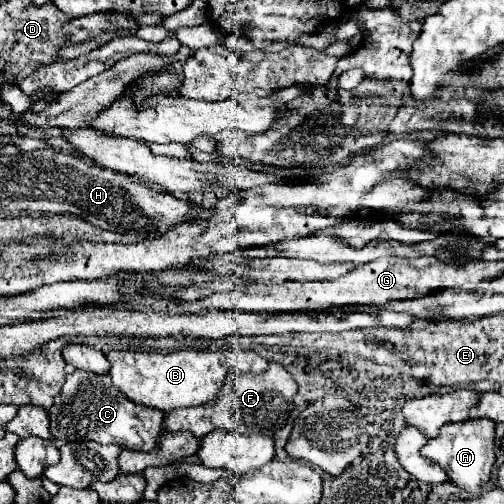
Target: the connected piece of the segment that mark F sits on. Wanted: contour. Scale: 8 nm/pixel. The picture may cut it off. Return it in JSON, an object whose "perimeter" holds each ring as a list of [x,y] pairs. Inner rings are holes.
{"perimeter":[[[276,361],[268,363],[268,369],[264,373],[232,373],[228,375],[224,387],[218,391],[216,399],[212,403],[200,405],[200,407],[184,407],[176,409],[166,415],[164,429],[166,427],[180,427],[180,431],[190,431],[194,437],[204,437],[212,431],[234,431],[234,433],[260,433],[272,437],[276,431],[280,431],[292,409],[294,409],[294,395],[298,391],[298,385],[294,377],[288,373],[288,369]]]}

